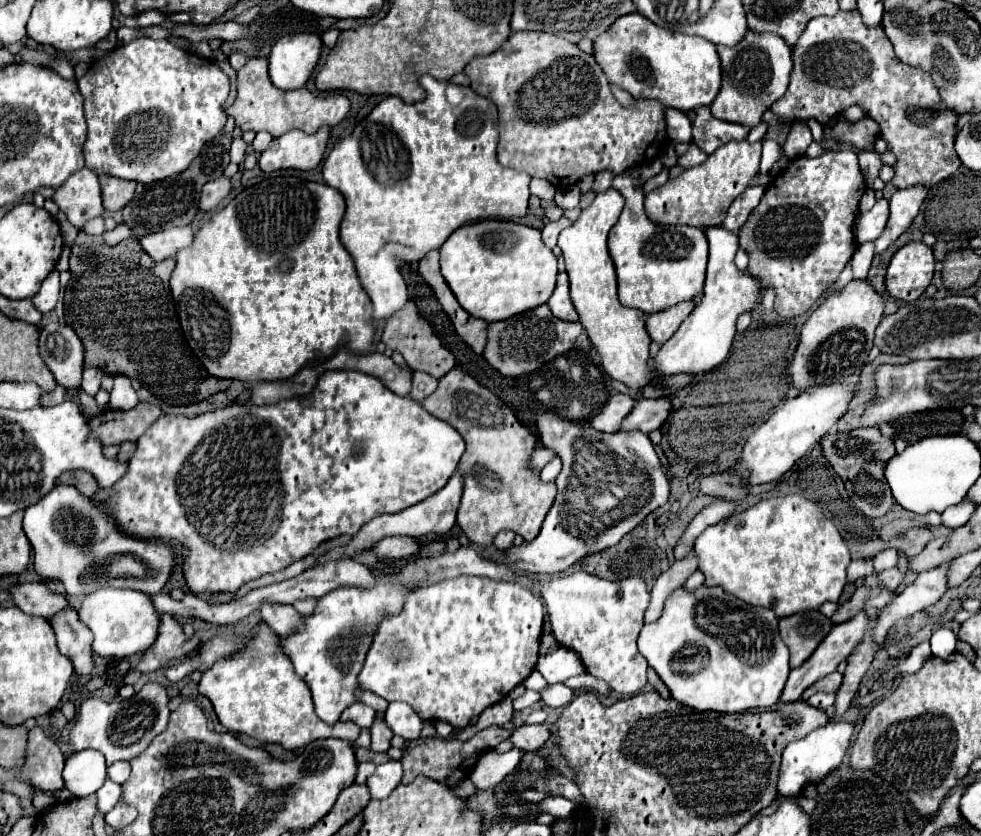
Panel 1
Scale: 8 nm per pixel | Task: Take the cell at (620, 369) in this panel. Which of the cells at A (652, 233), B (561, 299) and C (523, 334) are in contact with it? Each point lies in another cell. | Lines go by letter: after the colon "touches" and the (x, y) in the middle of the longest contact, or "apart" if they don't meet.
A: touches (611, 257)
B: touches (570, 297)
C: touches (582, 325)

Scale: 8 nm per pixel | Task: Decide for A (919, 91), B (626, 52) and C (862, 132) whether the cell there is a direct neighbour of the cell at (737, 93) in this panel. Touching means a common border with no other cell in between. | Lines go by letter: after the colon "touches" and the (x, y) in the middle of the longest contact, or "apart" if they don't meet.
A: touches (789, 79)
B: touches (721, 74)
C: apart

